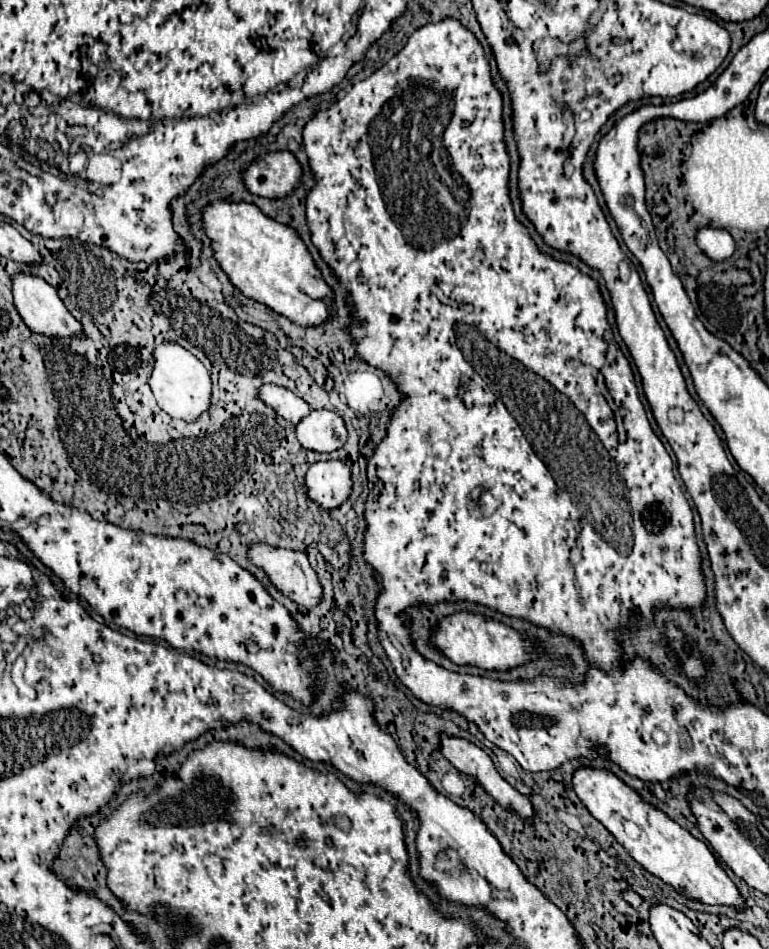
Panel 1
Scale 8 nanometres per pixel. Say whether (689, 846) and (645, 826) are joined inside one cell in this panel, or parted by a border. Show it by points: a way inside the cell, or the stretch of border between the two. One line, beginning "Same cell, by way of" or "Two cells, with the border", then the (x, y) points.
Same cell, by way of (678, 856), (667, 851)

